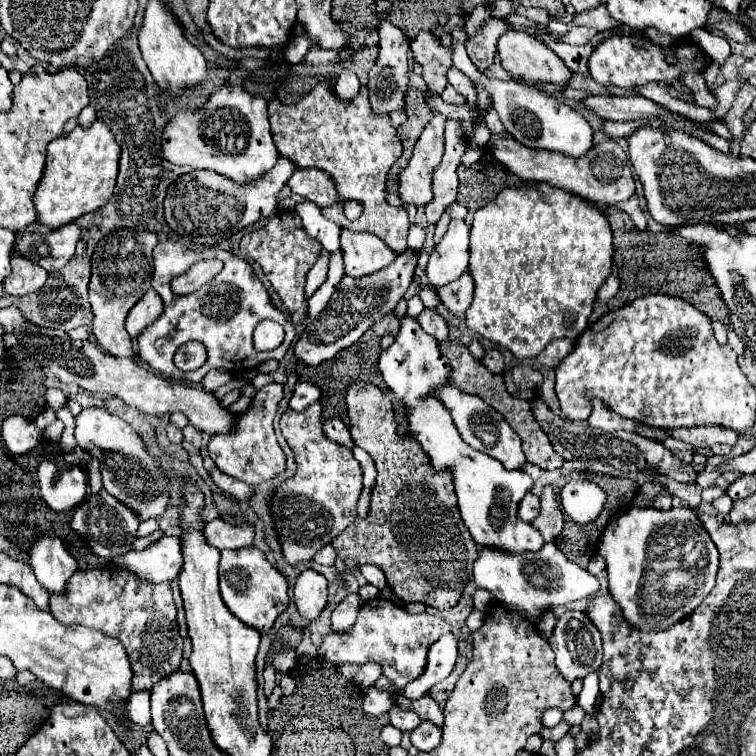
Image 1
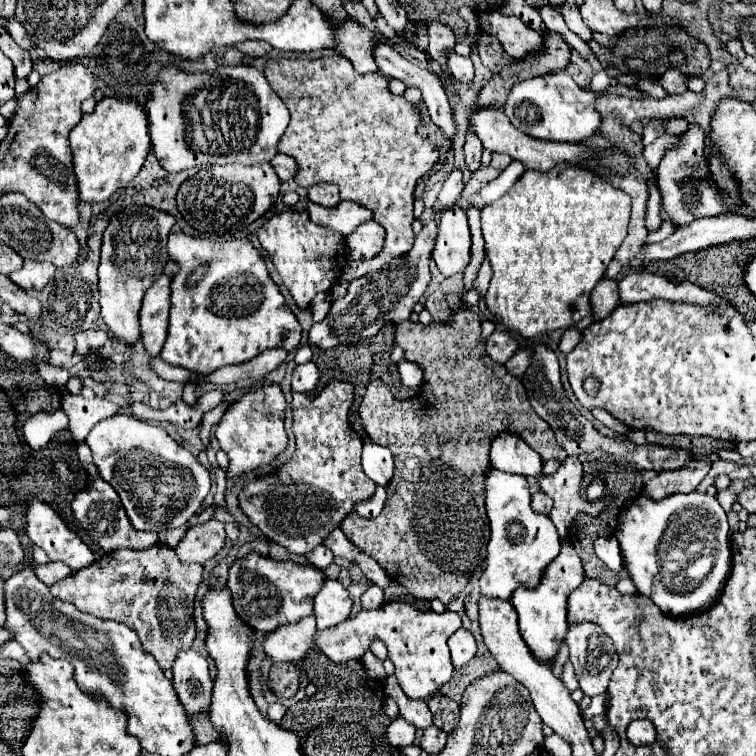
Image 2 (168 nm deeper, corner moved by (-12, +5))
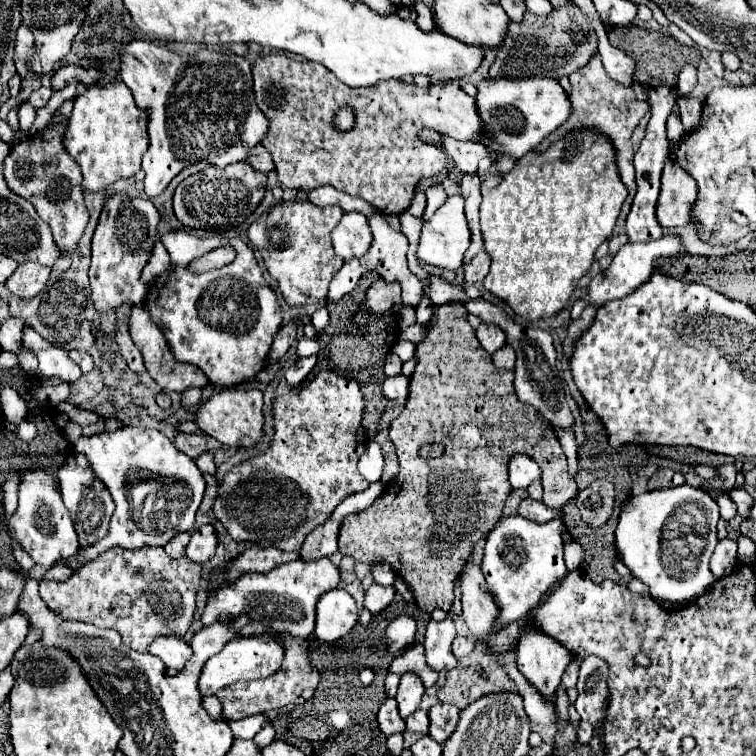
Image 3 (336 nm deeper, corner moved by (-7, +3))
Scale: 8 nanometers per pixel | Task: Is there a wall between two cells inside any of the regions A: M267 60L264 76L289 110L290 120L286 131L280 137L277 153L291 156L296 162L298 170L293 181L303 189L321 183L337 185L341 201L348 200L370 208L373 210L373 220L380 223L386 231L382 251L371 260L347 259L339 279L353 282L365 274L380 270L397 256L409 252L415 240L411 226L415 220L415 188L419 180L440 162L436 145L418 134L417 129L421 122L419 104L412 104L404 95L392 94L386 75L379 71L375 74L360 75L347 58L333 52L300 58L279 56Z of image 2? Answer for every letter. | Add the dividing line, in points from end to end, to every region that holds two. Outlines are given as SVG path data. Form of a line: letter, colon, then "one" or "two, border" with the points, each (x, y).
A: one

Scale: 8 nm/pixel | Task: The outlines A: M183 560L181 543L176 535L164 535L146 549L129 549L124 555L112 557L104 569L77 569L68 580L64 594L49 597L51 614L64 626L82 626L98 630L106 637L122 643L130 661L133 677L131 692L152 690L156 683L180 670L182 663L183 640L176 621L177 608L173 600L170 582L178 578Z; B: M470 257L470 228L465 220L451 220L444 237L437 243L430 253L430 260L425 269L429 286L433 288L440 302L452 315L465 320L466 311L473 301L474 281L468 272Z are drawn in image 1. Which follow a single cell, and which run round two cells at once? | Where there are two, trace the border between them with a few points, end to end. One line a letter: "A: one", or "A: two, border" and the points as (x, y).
A: two, border (109, 561), (117, 566), (126, 568), (141, 581), (151, 583), (167, 581), (169, 583)
B: two, border (467, 272), (451, 281), (435, 290)

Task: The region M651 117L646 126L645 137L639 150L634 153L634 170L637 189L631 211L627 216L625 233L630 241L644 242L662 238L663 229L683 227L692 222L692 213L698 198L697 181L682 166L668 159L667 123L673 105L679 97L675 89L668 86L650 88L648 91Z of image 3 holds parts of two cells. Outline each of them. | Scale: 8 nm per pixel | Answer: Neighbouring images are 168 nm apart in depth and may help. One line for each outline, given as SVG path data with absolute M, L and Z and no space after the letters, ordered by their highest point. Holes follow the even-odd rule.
M668 86L650 88L648 94L651 117L649 118L649 124L646 126L645 137L641 140L641 146L634 153L637 193L632 202L631 211L627 216L625 229L628 239L634 242L654 241L664 236L663 227L660 226L656 216L656 209L660 193L661 173L665 161L668 160L670 145L667 131L668 116L672 114L673 105L676 104L676 98L679 97L676 90Z
M670 159L665 161L656 209L660 226L672 229L691 223L698 192L697 181L687 170Z

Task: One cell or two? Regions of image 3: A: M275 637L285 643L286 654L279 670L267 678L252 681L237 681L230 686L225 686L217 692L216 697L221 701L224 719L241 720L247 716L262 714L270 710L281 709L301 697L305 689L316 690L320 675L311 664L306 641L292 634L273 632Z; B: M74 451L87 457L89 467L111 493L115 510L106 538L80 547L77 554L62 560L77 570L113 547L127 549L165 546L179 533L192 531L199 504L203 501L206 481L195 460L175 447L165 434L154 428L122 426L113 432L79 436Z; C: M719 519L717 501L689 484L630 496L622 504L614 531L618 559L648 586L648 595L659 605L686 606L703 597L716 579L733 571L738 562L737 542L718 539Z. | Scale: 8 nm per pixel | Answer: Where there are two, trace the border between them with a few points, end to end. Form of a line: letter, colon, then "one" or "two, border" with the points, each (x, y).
A: one
B: one
C: two, border (718, 539), (709, 561), (710, 571), (716, 578)

